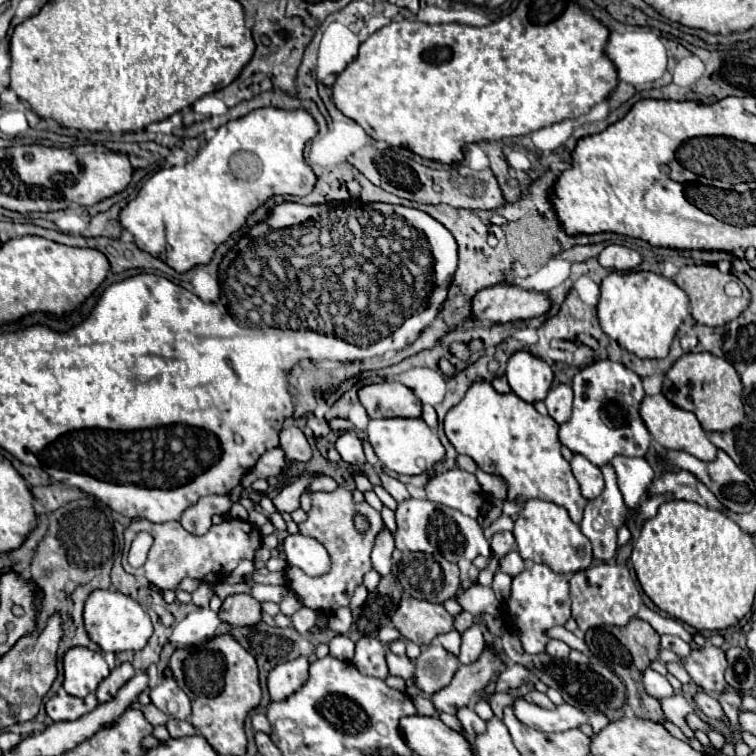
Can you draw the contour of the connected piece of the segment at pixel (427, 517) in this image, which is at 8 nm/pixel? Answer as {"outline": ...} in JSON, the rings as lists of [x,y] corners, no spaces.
{"outline":[[[404,499],[396,507],[396,525],[398,527],[394,533],[394,541],[396,549],[400,551],[440,553],[452,563],[458,563],[460,559],[472,561],[478,555],[490,555],[490,545],[484,537],[484,529],[476,523],[476,519],[470,519],[460,511],[440,503],[432,503],[426,499]]]}

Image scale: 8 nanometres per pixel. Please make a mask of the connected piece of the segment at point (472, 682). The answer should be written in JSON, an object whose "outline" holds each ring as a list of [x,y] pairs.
{"outline":[[[484,649],[480,659],[472,665],[460,665],[444,689],[430,695],[430,701],[436,713],[450,713],[456,715],[458,709],[470,705],[470,701],[484,689],[484,685],[502,669],[502,663],[496,655]]]}

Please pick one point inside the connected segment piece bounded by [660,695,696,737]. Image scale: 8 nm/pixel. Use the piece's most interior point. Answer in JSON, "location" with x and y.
{"location":[676,708]}

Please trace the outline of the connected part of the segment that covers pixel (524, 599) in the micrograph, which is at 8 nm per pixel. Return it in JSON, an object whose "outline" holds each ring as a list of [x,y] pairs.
{"outline":[[[534,563],[528,565],[520,575],[516,575],[512,579],[512,593],[510,599],[506,601],[506,605],[502,607],[502,611],[506,611],[508,619],[512,621],[512,629],[518,631],[518,637],[522,641],[522,647],[526,653],[542,653],[546,643],[550,641],[550,637],[546,635],[548,629],[556,627],[556,625],[564,625],[570,619],[570,595],[568,595],[568,577],[562,573],[554,573],[548,565],[544,563]]]}

